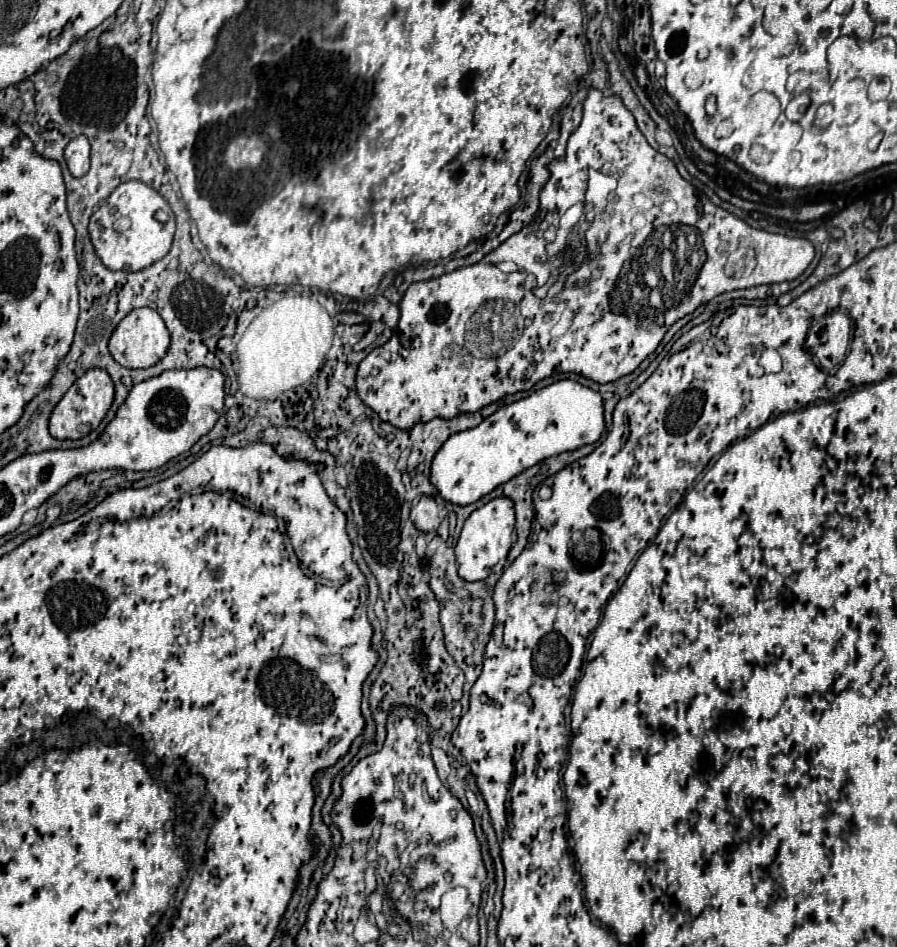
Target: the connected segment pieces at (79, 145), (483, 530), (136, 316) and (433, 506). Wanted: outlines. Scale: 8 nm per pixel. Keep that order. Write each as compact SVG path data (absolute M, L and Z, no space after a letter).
M77 136L65 146L65 160L73 178L85 176L91 162L89 156L91 156L91 146L85 136Z
M495 498L485 506L477 508L467 520L461 530L459 542L455 546L455 557L459 564L459 576L467 582L485 580L491 570L507 558L509 548L513 546L515 536L515 516L513 516L513 502L509 498Z
M137 308L119 322L109 340L109 350L123 368L149 368L157 364L157 360L161 360L161 356L165 356L169 350L169 330L155 310Z
M421 496L419 502L413 504L411 508L411 522L421 530L421 532L431 532L437 530L441 524L439 518L439 508L435 498L431 496Z

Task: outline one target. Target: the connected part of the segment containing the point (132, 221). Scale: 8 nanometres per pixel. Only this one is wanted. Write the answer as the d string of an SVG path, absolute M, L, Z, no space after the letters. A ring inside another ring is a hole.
M131 180L119 184L91 216L89 234L97 256L109 270L139 272L169 254L175 234L175 218L167 200L159 192L143 182Z

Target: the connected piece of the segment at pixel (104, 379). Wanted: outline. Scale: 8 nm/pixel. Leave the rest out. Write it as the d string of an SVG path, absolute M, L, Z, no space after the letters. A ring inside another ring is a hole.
M101 368L87 370L77 380L77 388L75 386L69 388L69 392L63 396L63 400L53 410L53 416L49 420L51 436L57 440L77 440L83 434L89 434L89 432L81 432L81 428L97 428L101 424L101 420L105 418L107 410L113 404L113 392L115 392L115 384L105 370Z

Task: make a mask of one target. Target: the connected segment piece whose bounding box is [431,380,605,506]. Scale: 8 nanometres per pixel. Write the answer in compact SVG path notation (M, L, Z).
M559 380L551 386L545 386L531 396L517 400L513 404L501 406L495 414L485 418L479 426L453 434L441 450L435 454L431 464L431 484L439 490L439 494L459 506L467 506L477 502L481 496L489 494L493 488L509 482L523 470L535 466L541 460L547 460L551 456L577 450L585 444L597 442L605 432L605 420L603 420L603 402L601 394L575 382L575 380Z

